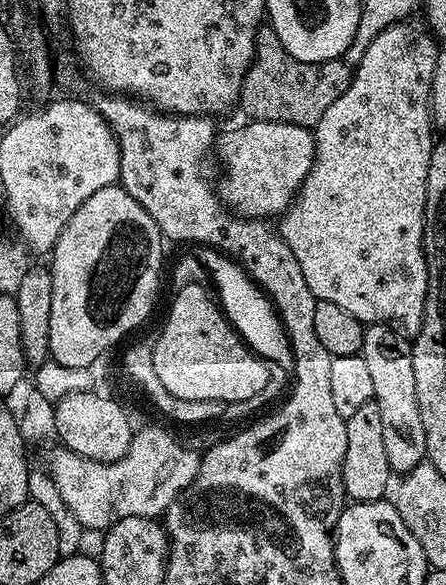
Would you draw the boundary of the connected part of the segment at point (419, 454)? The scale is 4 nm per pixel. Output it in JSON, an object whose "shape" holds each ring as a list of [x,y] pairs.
{"shape":[[[372,323],[364,331],[362,356],[370,370],[370,380],[374,382],[372,395],[382,415],[386,459],[390,459],[393,474],[406,474],[418,467],[426,457],[426,431],[422,427],[422,415],[418,411],[418,391],[414,391],[411,344],[391,324]]]}

